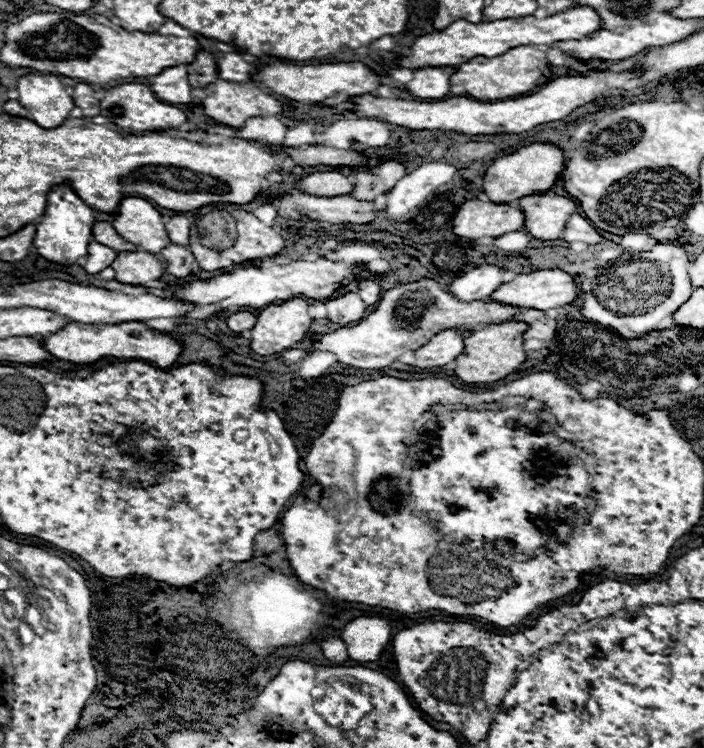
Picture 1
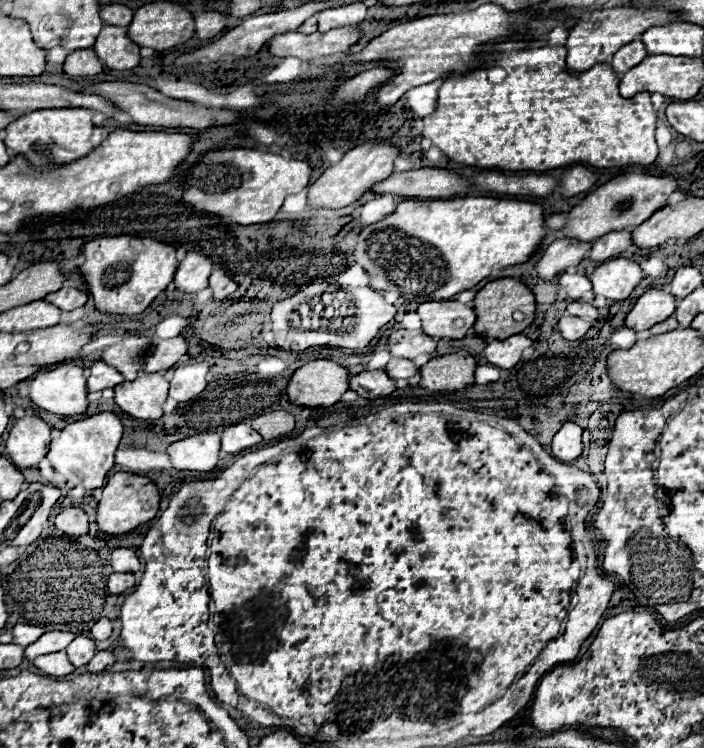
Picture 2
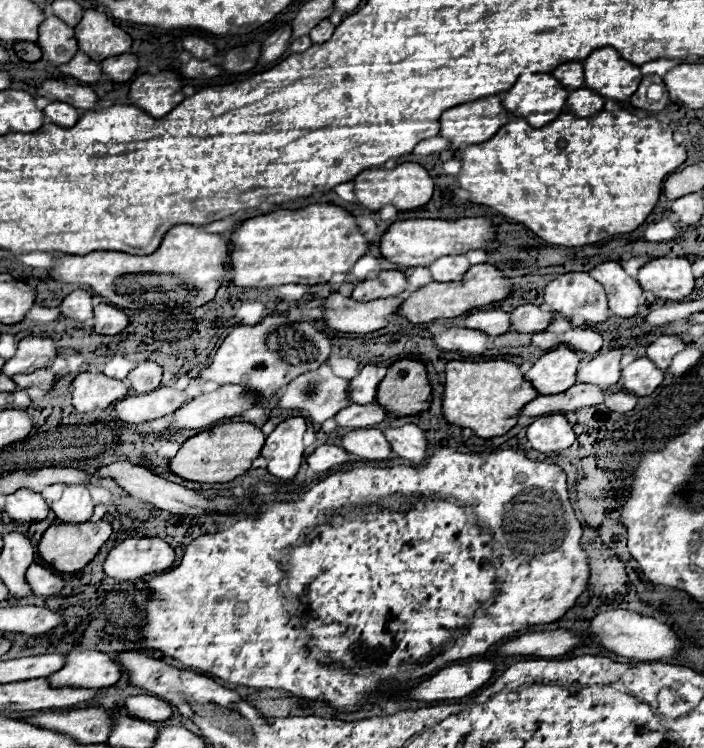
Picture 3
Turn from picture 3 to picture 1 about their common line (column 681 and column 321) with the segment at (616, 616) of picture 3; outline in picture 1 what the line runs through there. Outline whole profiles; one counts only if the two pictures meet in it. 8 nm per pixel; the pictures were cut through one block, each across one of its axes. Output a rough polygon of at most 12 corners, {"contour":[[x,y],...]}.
{"contour":[[338,636],[320,642],[324,658],[348,660],[346,644]]}

